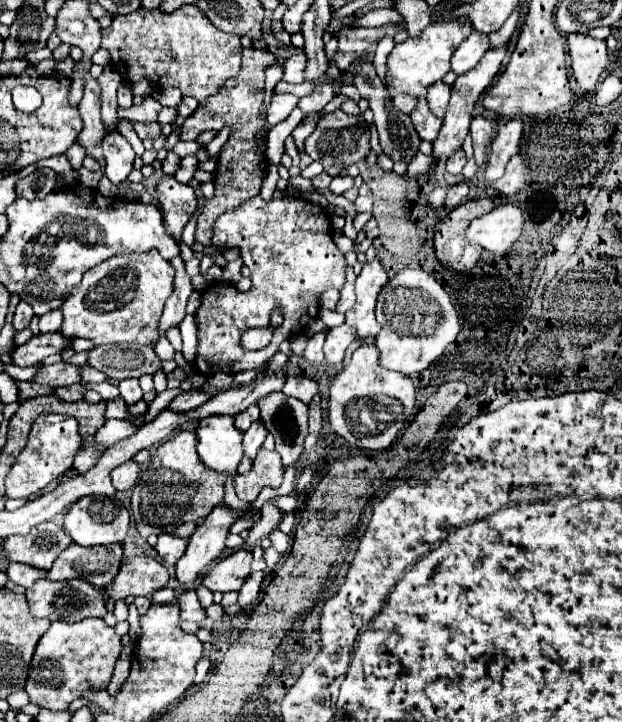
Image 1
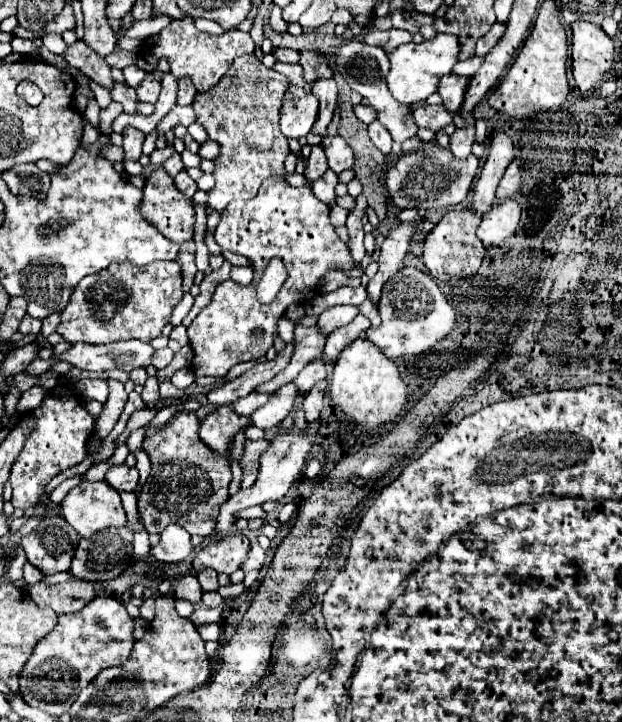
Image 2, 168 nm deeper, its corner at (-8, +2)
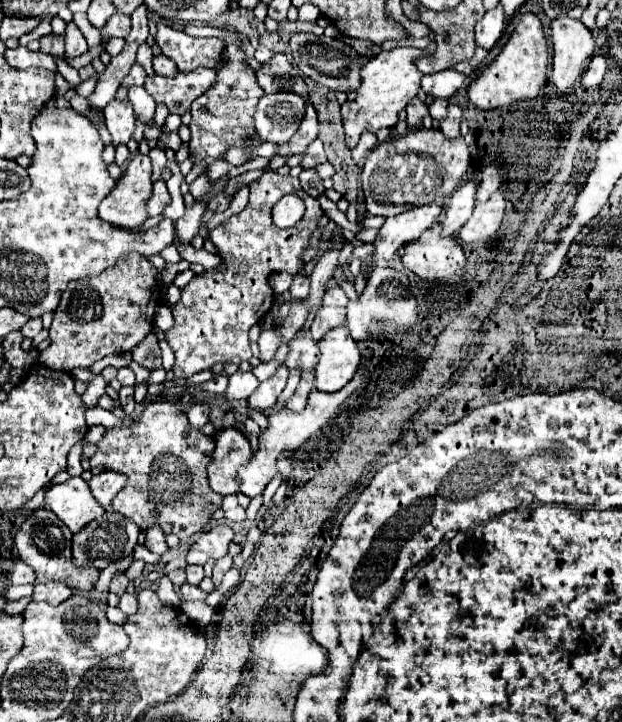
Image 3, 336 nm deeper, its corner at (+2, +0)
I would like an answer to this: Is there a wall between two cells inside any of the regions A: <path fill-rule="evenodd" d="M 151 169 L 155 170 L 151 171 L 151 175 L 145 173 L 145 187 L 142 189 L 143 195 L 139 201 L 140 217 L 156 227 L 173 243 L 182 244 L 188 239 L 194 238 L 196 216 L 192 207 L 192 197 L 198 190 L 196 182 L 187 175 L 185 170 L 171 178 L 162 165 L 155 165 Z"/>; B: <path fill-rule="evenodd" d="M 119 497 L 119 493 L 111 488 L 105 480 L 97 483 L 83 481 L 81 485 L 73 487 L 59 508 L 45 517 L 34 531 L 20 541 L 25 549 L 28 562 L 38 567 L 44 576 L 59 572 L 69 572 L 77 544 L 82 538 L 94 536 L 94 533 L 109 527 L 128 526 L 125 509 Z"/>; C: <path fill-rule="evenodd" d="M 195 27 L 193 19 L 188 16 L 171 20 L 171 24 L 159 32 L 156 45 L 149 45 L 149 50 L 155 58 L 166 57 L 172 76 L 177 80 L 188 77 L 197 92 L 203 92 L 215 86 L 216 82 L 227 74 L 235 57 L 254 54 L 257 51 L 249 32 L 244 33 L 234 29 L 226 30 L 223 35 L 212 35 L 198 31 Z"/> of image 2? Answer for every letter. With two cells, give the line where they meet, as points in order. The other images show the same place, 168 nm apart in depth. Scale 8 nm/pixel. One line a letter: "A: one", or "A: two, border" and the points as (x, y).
A: two, border (174, 178), (174, 186), (184, 195), (191, 198)
B: two, border (59, 510), (66, 522), (81, 538)
C: one

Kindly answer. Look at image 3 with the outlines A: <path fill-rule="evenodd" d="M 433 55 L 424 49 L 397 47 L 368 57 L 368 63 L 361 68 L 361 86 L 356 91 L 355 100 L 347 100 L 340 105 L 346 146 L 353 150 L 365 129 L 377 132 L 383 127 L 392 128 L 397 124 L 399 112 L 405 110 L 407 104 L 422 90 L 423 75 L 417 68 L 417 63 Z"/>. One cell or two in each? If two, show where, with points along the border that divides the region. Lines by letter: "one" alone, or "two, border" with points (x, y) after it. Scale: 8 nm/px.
A: one

